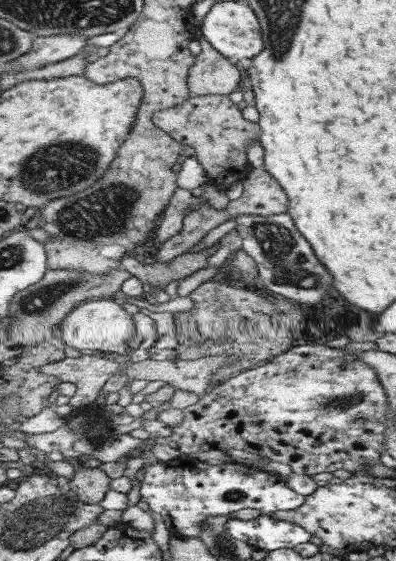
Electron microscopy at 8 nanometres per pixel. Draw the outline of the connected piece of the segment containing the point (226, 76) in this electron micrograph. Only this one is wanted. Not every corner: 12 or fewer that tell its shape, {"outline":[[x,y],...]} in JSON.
{"outline":[[202,36],[193,95],[231,95],[245,75]]}

